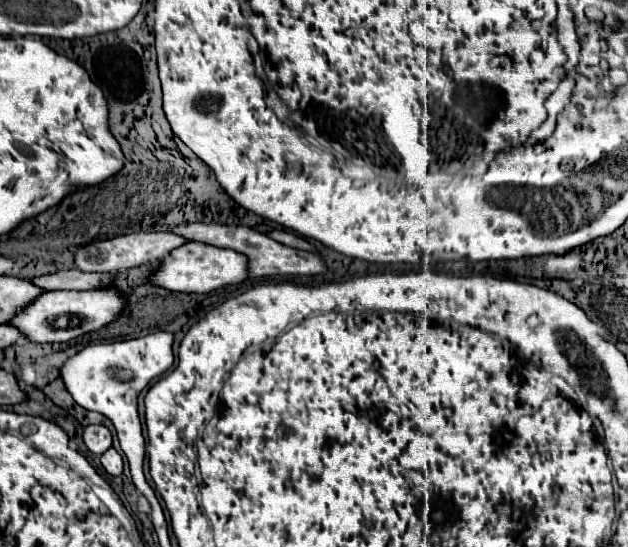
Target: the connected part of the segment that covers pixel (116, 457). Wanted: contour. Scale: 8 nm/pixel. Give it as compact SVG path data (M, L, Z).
M112 446L112 448L108 448L108 452L106 452L106 454L102 454L102 456L100 456L100 460L102 460L102 466L106 468L106 472L108 472L108 474L112 474L112 476L120 476L120 474L122 474L124 462L122 462L122 456L116 452L116 448L114 448L114 446Z

